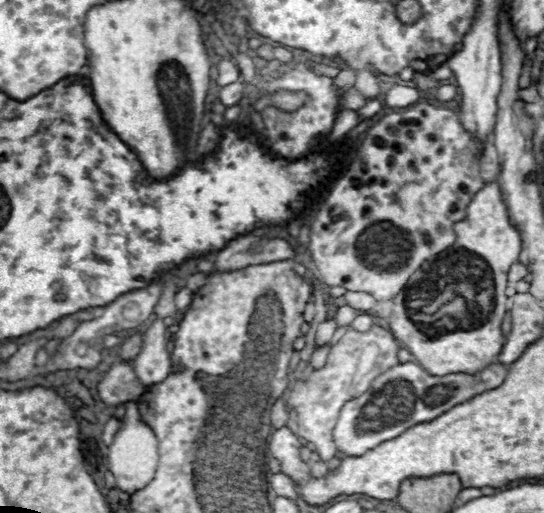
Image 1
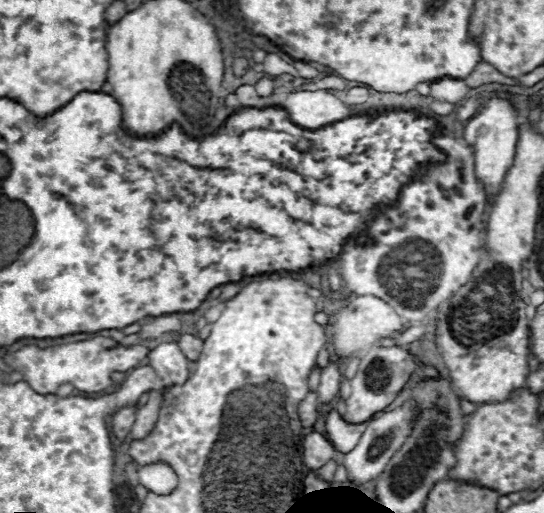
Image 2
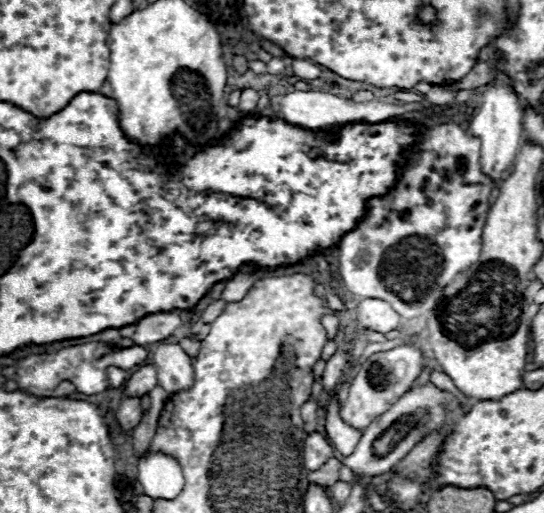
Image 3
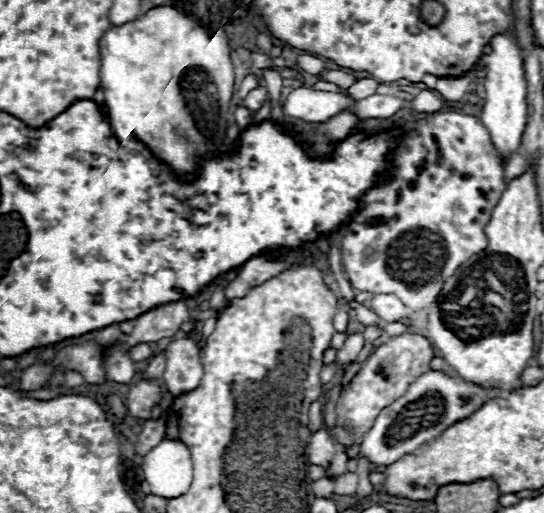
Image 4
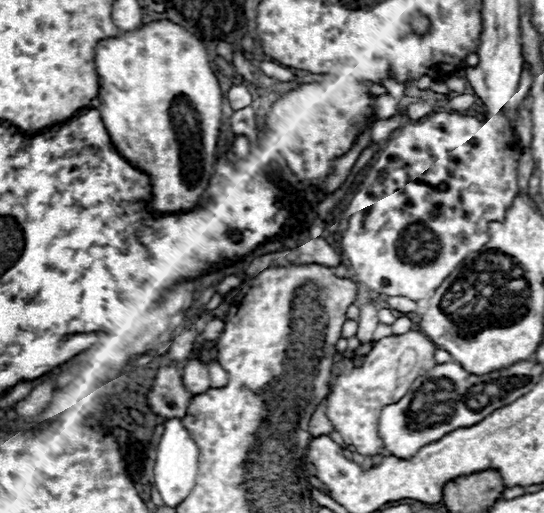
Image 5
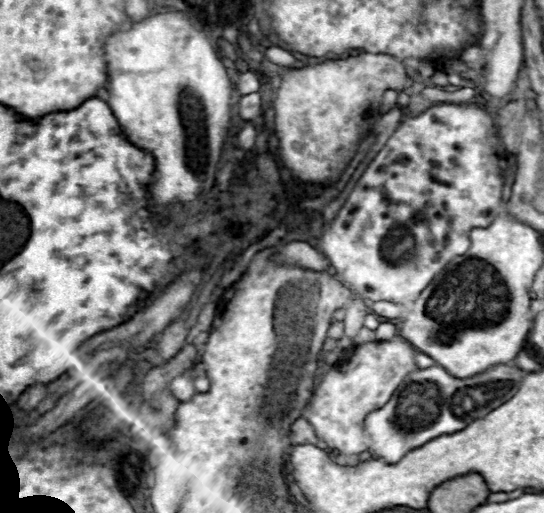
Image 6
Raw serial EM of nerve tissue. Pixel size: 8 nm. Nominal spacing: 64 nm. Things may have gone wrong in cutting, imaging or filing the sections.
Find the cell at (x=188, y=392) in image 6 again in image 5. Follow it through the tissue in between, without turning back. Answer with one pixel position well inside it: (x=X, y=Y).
(x=196, y=378)

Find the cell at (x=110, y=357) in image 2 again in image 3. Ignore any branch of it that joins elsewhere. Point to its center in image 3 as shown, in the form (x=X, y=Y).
(x=86, y=366)

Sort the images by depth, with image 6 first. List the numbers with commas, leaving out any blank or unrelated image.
6, 5, 1, 4, 3, 2

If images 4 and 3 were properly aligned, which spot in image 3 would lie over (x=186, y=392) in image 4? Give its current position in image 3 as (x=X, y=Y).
(x=180, y=398)

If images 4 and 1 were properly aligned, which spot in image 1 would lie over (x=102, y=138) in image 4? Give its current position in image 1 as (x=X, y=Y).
(x=86, y=112)

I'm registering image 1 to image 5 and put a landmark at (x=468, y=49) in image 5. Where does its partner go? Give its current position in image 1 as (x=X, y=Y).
(x=453, y=37)

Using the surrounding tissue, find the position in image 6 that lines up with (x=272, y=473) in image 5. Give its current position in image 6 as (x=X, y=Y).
(x=256, y=478)

